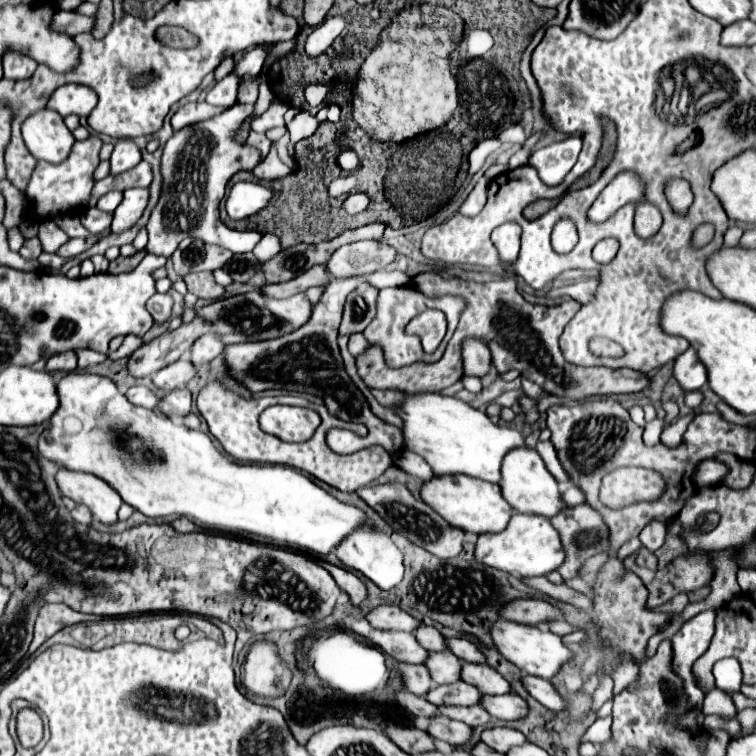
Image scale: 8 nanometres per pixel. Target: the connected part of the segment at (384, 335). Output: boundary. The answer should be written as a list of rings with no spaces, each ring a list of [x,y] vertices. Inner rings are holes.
[[[402,286],[402,288],[382,288],[380,294],[378,294],[378,302],[376,302],[376,318],[364,328],[364,338],[370,342],[370,344],[378,344],[382,350],[384,350],[384,362],[386,366],[390,368],[402,368],[402,366],[410,366],[414,362],[424,362],[424,364],[430,364],[430,362],[436,362],[442,358],[444,354],[444,348],[448,344],[448,340],[452,338],[456,326],[458,326],[458,320],[460,320],[460,314],[466,310],[466,302],[464,298],[460,296],[436,296],[436,298],[430,298],[430,296],[424,296],[418,288],[412,288],[412,286]],[[424,308],[436,308],[436,310],[442,310],[448,318],[448,332],[442,340],[442,344],[438,346],[438,350],[434,354],[426,354],[424,351],[412,351],[412,335],[407,335],[404,331],[408,320],[412,320],[416,314],[420,314]]]

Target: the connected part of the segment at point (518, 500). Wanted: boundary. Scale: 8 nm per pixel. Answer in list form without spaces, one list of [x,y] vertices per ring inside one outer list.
[[[514,448],[514,452],[508,452],[502,464],[502,476],[502,494],[506,502],[520,514],[538,514],[544,518],[554,518],[562,514],[566,508],[570,508],[562,500],[562,492],[558,490],[556,478],[546,470],[540,454],[534,448]]]

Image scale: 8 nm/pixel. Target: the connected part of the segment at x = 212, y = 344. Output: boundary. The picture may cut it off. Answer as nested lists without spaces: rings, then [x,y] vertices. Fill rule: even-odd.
[[[204,334],[204,336],[200,336],[200,338],[194,342],[194,346],[192,346],[192,350],[190,350],[190,362],[192,362],[194,366],[208,364],[208,362],[212,362],[216,356],[220,356],[222,350],[224,350],[224,344],[222,344],[222,340],[220,340],[218,336]]]

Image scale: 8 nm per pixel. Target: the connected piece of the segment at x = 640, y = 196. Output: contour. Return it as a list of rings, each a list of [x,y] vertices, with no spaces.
[[[620,172],[596,198],[596,202],[588,210],[590,222],[604,222],[614,214],[614,208],[620,208],[624,204],[636,204],[636,216],[638,206],[646,206],[644,200],[644,184],[636,172]]]

